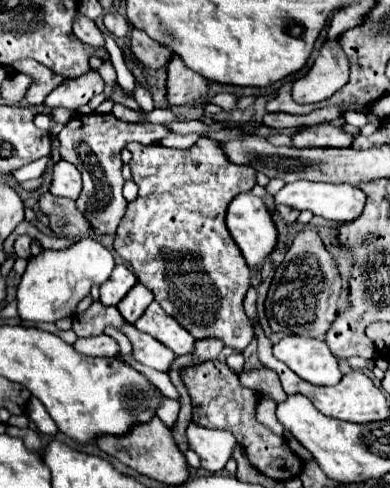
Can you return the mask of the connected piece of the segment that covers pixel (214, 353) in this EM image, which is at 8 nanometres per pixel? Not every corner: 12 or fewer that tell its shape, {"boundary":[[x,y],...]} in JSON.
{"boundary":[[218,339],[194,343],[194,351],[174,359],[170,369],[196,361],[212,361],[220,355]]}

